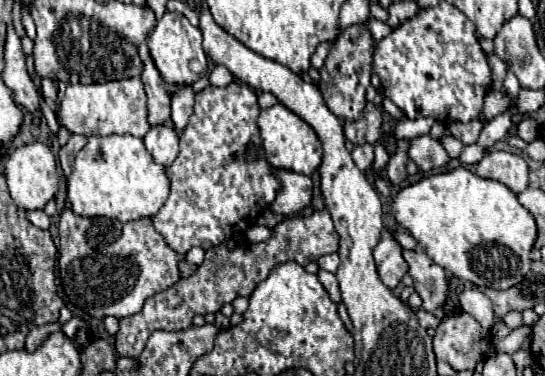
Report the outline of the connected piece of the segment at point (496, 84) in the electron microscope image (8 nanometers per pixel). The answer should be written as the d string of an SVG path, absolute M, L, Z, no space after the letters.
M490 53L488 65L490 65L490 71L492 71L492 91L502 91L502 81L504 81L504 75L506 75L504 63L500 63L500 59L496 59L494 53Z

